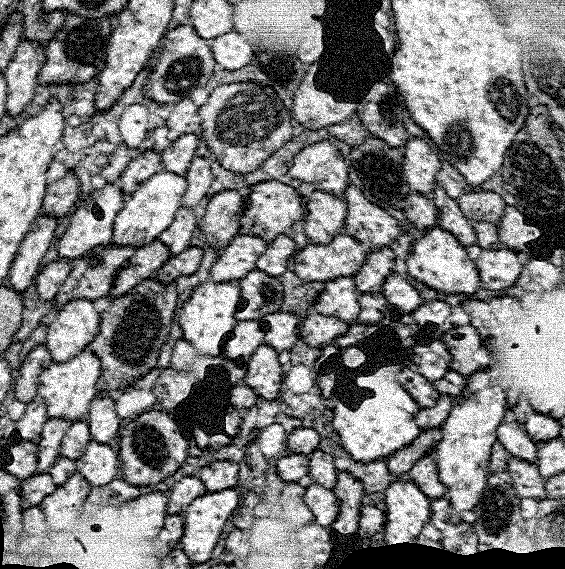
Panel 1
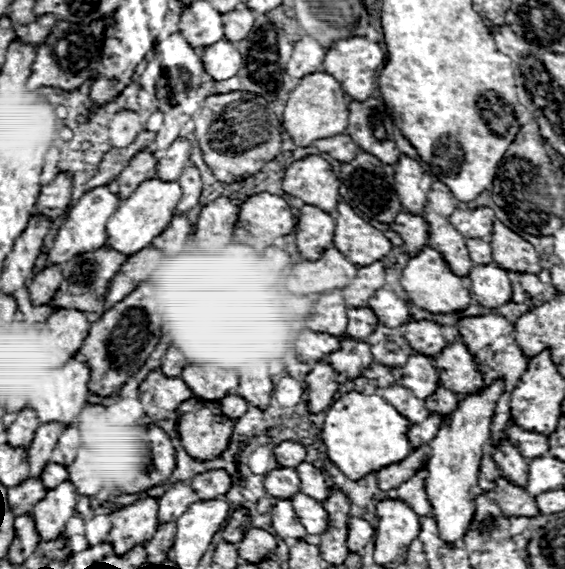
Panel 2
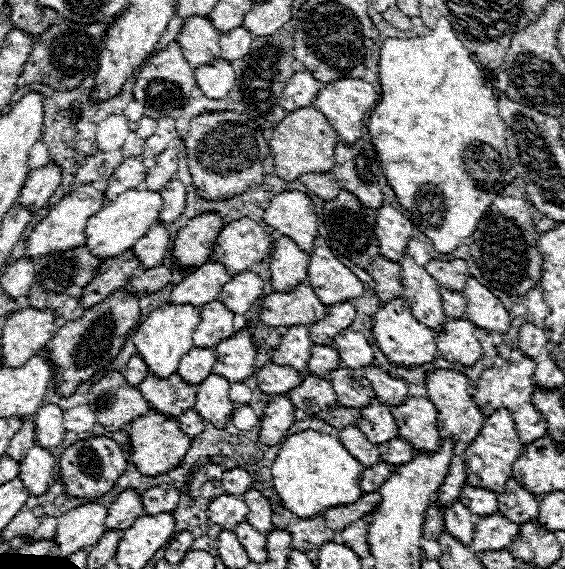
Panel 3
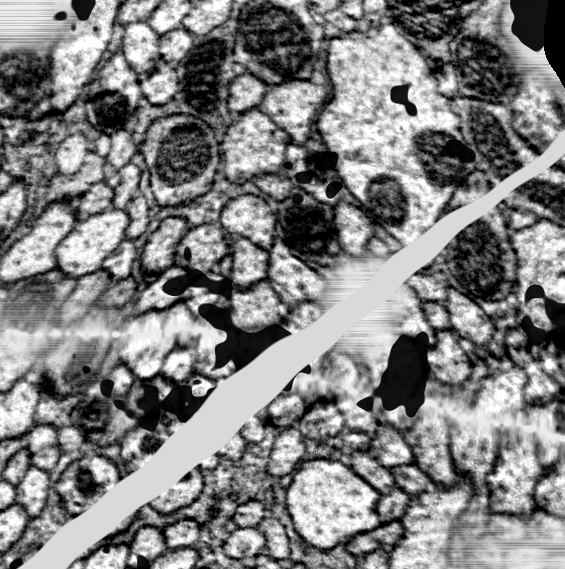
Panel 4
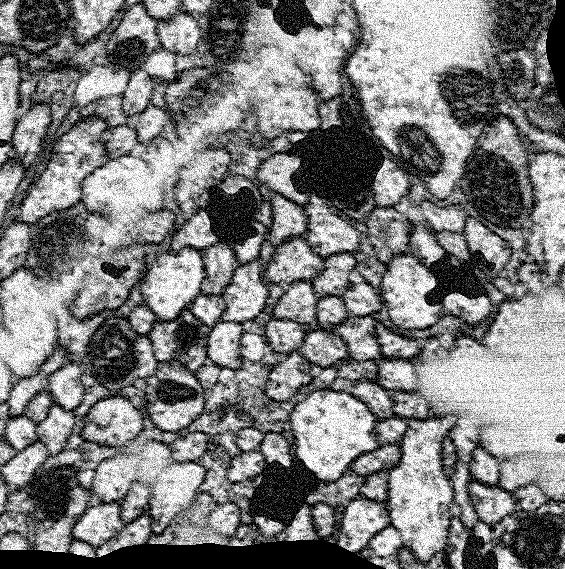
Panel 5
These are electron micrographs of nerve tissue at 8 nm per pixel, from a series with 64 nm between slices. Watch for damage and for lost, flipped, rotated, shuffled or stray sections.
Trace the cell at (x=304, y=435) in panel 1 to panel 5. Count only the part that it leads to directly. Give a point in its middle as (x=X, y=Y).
(x=249, y=439)

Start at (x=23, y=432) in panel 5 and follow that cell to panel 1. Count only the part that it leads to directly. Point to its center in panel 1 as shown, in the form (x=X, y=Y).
(x=63, y=468)

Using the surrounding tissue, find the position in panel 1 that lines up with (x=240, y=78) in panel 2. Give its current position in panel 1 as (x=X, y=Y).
(x=251, y=65)

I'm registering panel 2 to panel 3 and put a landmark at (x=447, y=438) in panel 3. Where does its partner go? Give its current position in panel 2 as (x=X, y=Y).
(x=491, y=389)

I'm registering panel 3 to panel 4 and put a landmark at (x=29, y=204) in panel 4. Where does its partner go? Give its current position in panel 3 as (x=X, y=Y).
(x=68, y=171)

